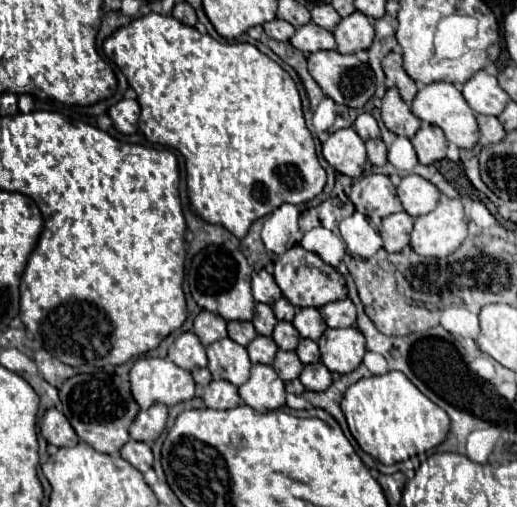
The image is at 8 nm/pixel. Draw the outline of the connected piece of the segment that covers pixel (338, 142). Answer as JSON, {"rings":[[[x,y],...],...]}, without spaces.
{"rings":[[[352,127],[334,131],[322,145],[324,159],[342,175],[360,177],[366,163],[364,141]]]}

